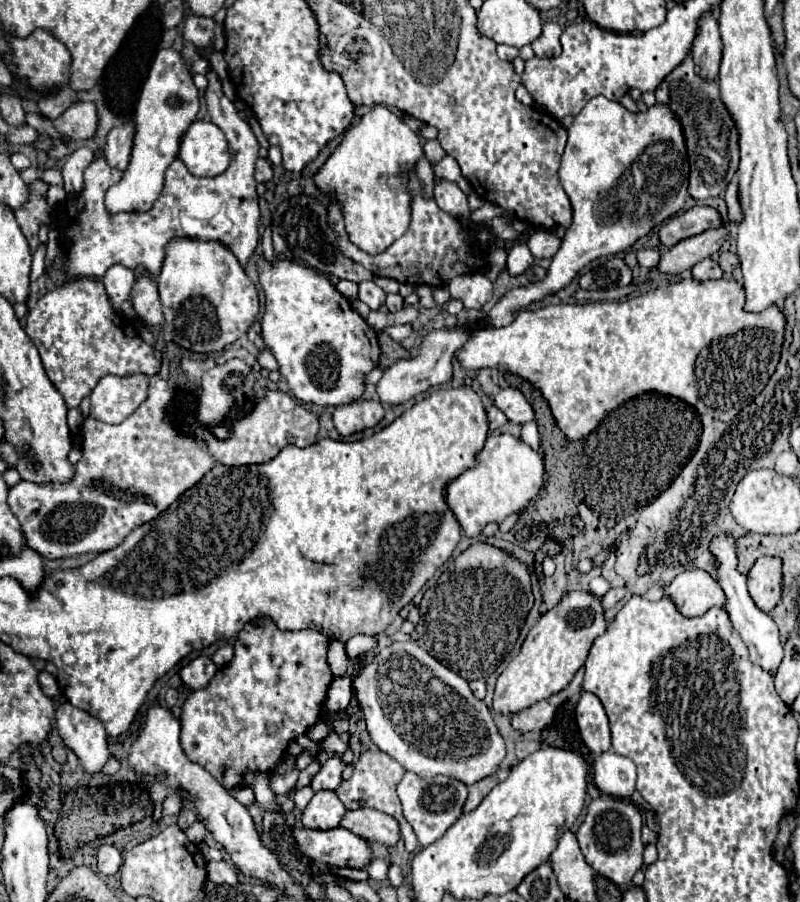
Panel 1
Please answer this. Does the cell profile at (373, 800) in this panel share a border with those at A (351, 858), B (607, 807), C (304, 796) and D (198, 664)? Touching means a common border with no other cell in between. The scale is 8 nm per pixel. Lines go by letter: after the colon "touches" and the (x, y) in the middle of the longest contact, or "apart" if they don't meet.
A: apart
B: apart
C: apart
D: apart

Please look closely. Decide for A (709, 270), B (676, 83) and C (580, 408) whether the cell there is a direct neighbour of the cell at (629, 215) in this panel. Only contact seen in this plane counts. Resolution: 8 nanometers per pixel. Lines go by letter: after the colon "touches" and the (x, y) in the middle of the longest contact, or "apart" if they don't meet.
A: apart
B: touches (684, 139)
C: touches (502, 324)

